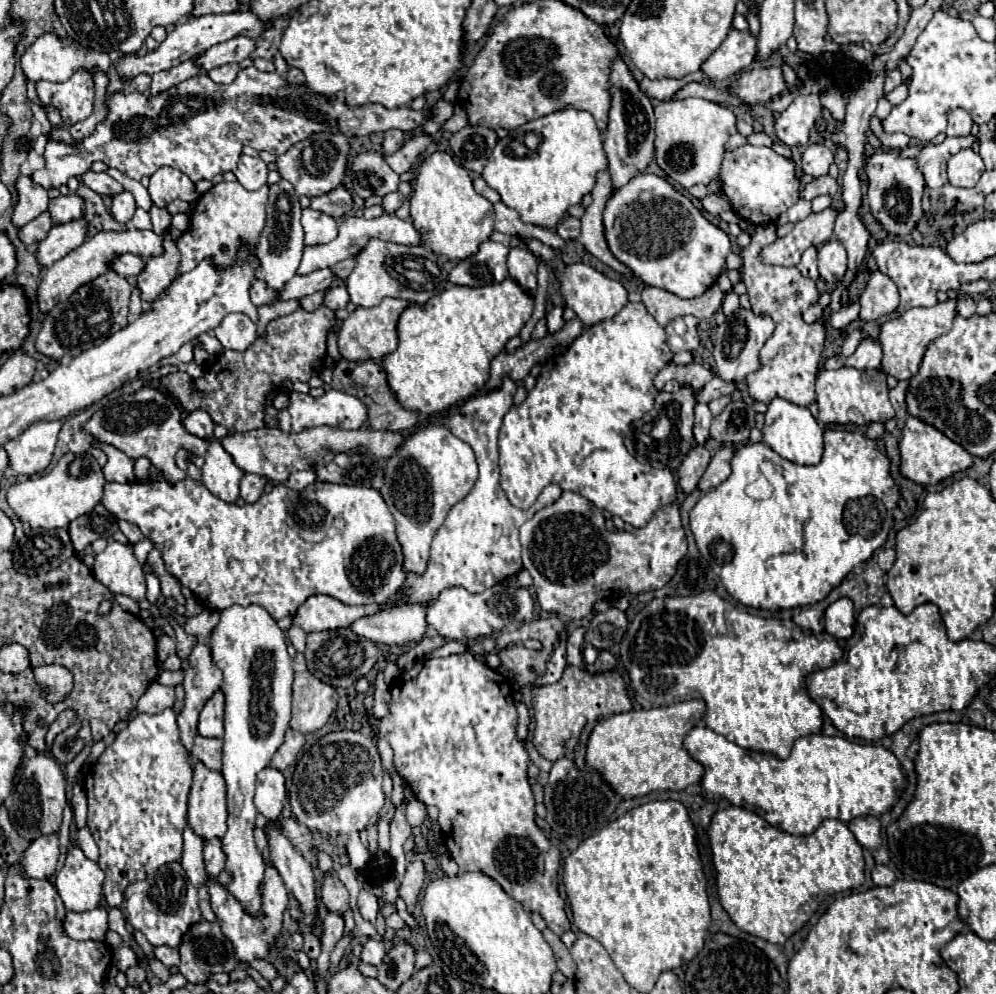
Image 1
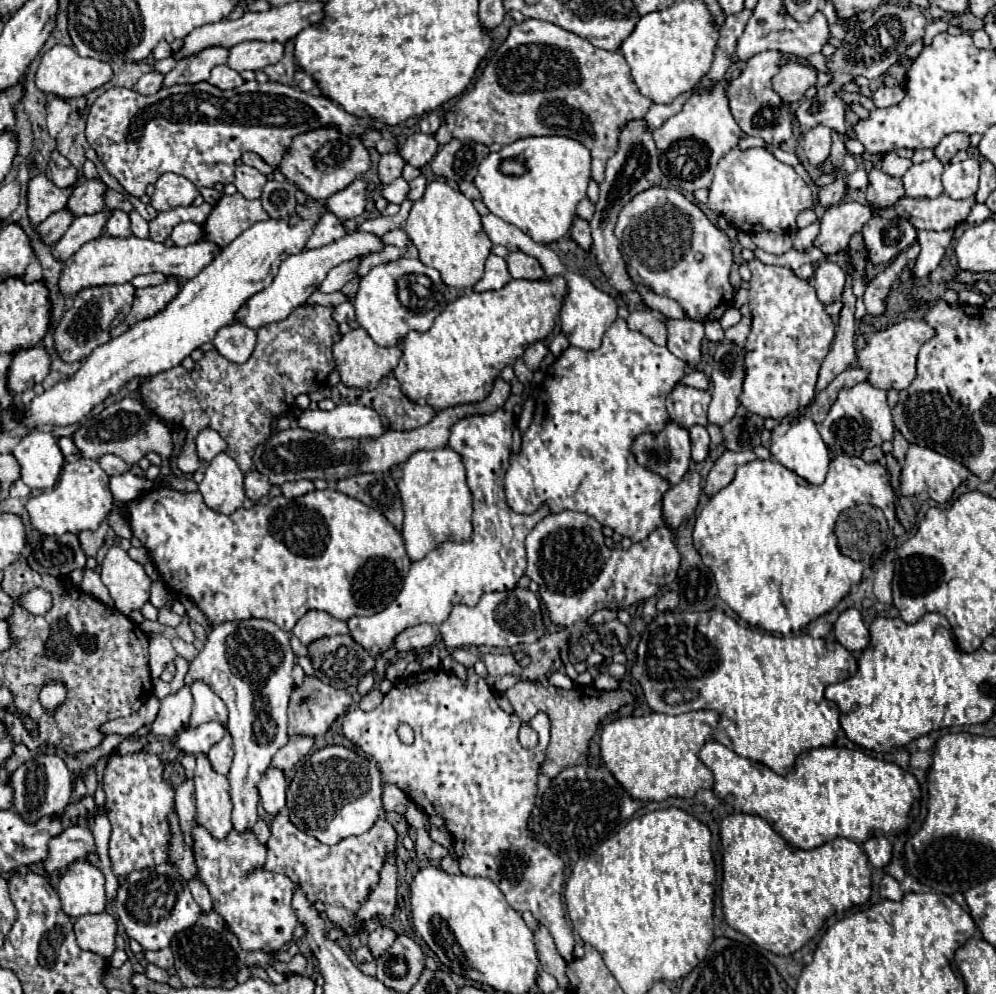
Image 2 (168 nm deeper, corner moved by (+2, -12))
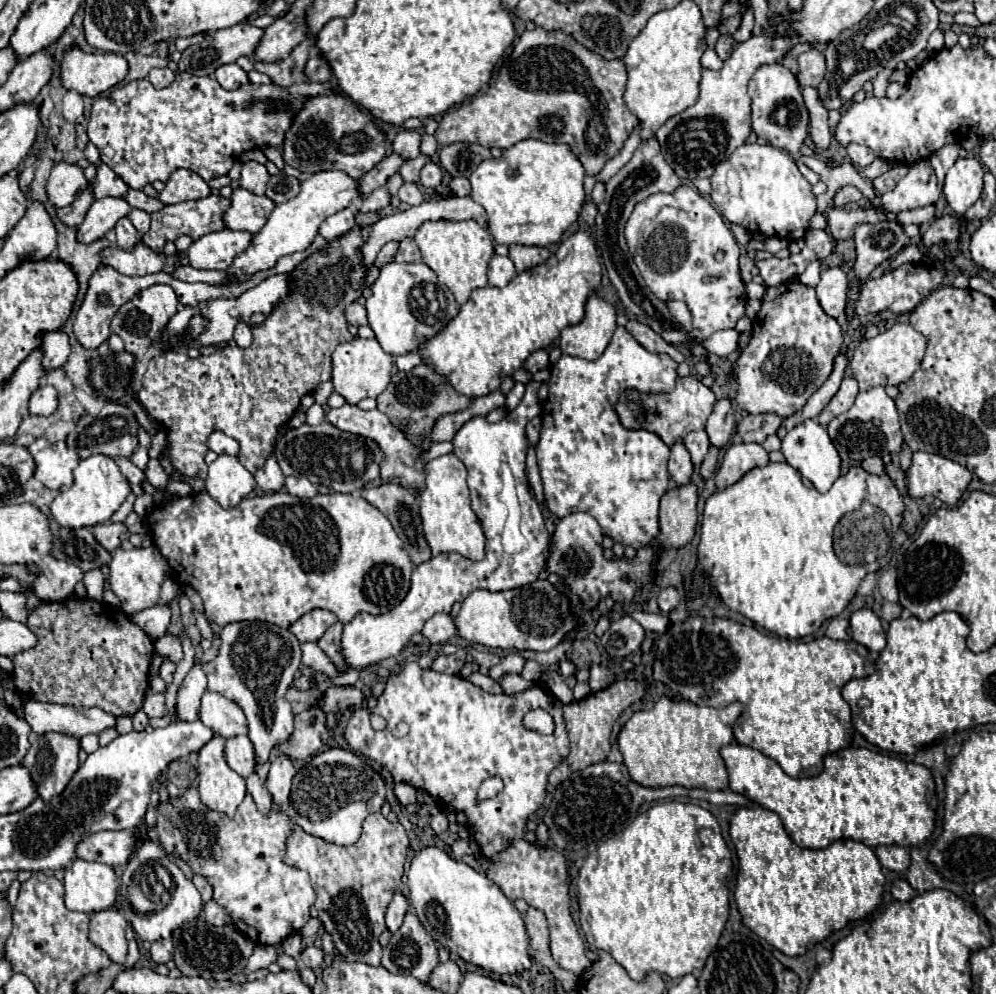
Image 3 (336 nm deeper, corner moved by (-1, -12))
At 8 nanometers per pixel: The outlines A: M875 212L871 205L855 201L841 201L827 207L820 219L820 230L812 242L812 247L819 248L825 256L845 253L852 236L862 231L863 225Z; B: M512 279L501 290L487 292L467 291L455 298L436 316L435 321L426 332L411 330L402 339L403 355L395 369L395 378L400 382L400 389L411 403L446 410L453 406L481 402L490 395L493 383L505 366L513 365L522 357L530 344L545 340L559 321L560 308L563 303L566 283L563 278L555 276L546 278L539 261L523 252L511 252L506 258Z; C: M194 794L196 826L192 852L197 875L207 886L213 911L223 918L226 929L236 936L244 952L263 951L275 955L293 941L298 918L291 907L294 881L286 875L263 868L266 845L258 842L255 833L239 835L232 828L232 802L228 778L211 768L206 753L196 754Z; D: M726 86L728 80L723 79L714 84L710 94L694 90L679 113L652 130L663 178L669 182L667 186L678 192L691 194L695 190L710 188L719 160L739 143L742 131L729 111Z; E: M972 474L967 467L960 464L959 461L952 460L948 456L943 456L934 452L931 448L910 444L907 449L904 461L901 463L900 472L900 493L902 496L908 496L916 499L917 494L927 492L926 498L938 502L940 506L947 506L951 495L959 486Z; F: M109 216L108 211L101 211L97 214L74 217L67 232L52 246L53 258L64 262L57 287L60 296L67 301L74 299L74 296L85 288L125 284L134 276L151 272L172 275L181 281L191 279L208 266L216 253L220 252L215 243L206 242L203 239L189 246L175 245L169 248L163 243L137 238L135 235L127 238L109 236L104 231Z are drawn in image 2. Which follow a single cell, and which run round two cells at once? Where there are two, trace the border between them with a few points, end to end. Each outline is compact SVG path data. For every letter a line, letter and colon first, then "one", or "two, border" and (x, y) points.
A: one
B: two, border (544, 276), (542, 279), (535, 280), (512, 279)
C: two, border (196, 825), (204, 827), (215, 839), (223, 839), (232, 829)
D: one
E: one
F: two, border (104, 234), (102, 233), (88, 240), (64, 263)

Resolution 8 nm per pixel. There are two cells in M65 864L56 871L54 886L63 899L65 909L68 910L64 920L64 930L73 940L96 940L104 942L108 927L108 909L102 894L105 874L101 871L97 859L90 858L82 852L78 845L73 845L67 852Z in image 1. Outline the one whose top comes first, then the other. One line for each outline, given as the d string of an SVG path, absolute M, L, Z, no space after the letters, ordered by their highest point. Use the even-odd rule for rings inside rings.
M78 845L69 848L66 857L61 870L56 871L54 883L65 909L73 912L94 910L104 902L105 874L97 859L86 856Z
M100 904L94 910L83 912L67 911L64 930L73 940L96 940L104 942L108 927L108 909Z

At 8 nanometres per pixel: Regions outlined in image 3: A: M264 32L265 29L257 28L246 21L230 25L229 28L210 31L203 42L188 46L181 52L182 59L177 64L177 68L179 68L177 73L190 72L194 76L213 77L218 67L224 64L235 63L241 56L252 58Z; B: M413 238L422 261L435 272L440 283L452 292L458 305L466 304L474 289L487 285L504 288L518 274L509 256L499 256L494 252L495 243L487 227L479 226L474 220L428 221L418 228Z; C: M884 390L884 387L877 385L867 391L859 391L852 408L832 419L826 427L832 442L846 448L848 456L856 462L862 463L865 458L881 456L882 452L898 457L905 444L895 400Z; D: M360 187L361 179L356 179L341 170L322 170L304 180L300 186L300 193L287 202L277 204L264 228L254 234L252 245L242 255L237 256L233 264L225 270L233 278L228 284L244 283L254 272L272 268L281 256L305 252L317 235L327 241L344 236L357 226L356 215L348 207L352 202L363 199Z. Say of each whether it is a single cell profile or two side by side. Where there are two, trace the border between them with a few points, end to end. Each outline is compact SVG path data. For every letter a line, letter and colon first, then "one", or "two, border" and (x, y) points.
A: one
B: two, border (494, 252), (486, 268), (488, 284)
C: one
D: two, border (347, 208), (343, 207), (329, 215), (319, 225), (319, 234)

